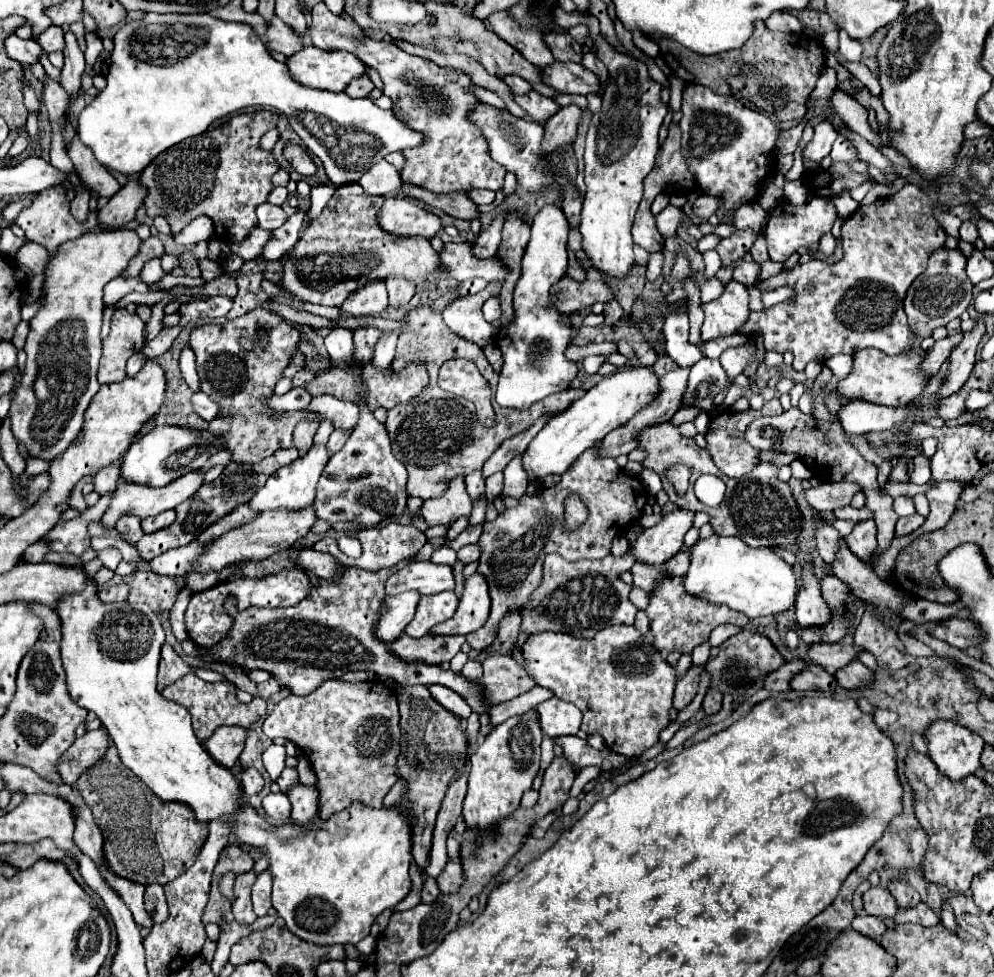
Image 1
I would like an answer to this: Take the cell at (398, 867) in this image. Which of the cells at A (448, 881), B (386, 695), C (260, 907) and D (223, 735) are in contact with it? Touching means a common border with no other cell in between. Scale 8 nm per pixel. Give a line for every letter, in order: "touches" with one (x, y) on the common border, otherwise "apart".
A: apart
B: touches (350, 805)
C: touches (271, 886)
D: touches (215, 759)

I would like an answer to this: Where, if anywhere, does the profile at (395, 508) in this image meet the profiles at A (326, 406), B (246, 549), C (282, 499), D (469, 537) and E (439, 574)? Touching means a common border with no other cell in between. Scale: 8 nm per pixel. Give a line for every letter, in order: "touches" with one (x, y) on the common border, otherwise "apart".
A: touches (358, 415)
B: touches (315, 511)
C: touches (319, 478)
D: apart
E: apart

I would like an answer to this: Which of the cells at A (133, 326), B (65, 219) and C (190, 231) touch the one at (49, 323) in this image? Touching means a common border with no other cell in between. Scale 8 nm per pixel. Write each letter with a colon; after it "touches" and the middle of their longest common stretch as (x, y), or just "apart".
A: touches (98, 363)
B: touches (72, 239)
C: apart

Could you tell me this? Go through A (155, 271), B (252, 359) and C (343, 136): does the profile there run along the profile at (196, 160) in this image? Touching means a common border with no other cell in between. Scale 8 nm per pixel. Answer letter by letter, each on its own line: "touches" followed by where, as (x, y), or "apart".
A: apart
B: apart
C: touches (173, 145)

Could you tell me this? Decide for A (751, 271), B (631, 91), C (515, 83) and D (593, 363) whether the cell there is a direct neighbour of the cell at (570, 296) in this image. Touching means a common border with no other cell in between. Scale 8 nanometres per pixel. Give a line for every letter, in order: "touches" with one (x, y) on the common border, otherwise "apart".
A: apart
B: touches (599, 271)
C: apart
D: apart

